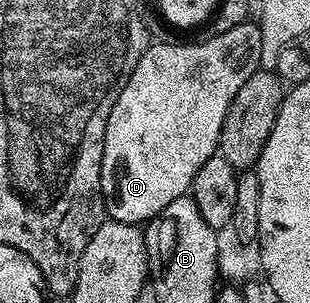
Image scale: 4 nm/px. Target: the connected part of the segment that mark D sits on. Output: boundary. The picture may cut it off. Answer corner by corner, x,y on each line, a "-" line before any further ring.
246,20
235,28
227,28
227,32
210,33
206,42
157,42
154,41
143,52
139,64
131,72
127,84
123,84
123,92
119,92
119,100
115,100
115,108
111,108
111,116
107,116
107,132
103,140
103,164
101,165
101,195
105,197
105,212
112,221
126,222
132,226
147,224
156,218
171,200
186,197
192,191
195,172
207,164
209,158
218,153
221,144
223,120
231,108
231,100
235,100
235,92
247,84
247,80
261,66
261,27
256,21

